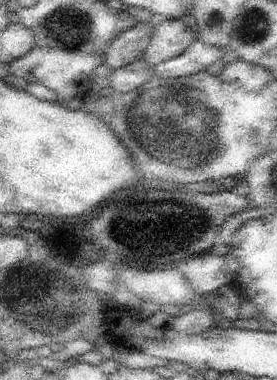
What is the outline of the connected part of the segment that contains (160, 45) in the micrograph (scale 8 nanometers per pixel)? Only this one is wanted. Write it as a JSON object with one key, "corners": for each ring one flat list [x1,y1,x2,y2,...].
{"corners":[[182,18,155,20,150,44,143,54,144,60,151,67,155,67,158,63,186,52,197,37,196,32]]}

